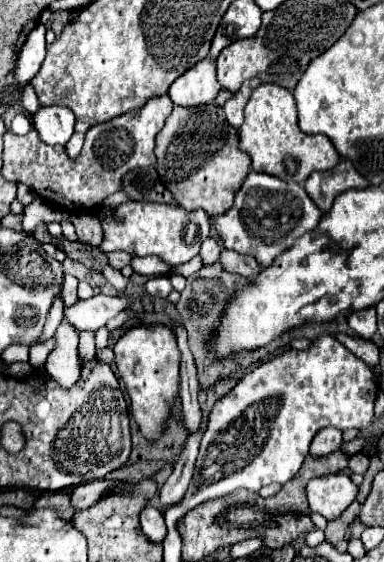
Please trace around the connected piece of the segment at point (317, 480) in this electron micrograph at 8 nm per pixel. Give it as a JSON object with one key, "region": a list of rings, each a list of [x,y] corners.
{"region":[[[344,473],[314,477],[314,479],[310,479],[310,483],[308,483],[308,487],[306,487],[310,511],[320,513],[324,519],[336,519],[336,517],[356,499],[356,493],[358,493],[358,487],[356,487],[356,485],[350,481],[350,477],[344,475]]]}

